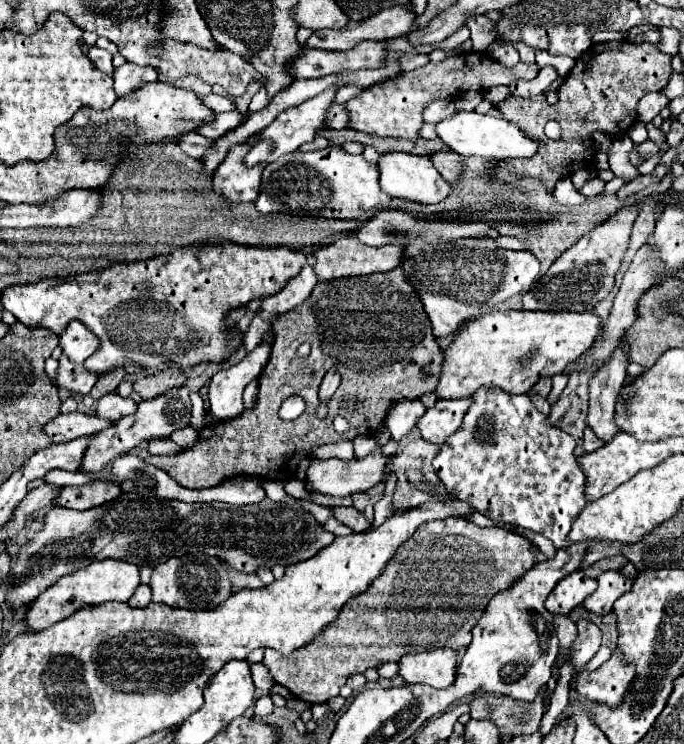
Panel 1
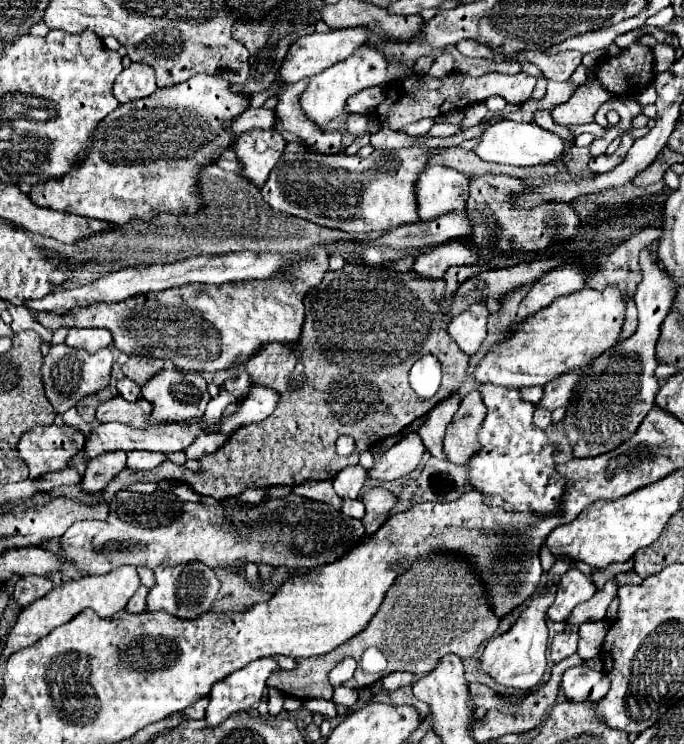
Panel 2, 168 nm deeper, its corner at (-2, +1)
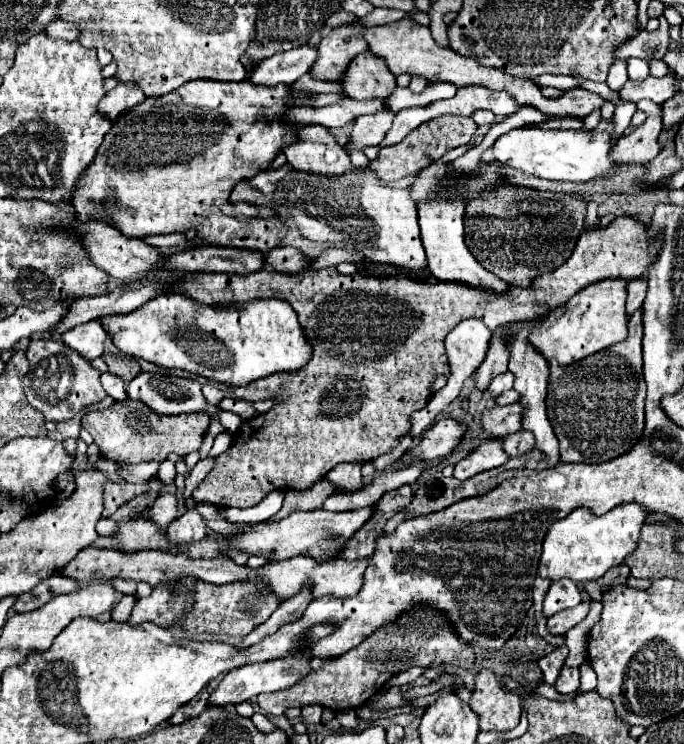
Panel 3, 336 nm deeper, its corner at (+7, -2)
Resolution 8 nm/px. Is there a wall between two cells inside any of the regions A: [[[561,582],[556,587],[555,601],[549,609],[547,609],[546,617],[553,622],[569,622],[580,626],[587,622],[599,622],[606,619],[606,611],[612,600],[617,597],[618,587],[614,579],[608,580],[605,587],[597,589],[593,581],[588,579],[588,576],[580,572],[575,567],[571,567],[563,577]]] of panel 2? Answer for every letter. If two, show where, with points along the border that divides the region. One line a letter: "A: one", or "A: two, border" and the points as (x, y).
A: two, border (598, 590), (591, 597), (579, 603), (568, 614), (566, 621)

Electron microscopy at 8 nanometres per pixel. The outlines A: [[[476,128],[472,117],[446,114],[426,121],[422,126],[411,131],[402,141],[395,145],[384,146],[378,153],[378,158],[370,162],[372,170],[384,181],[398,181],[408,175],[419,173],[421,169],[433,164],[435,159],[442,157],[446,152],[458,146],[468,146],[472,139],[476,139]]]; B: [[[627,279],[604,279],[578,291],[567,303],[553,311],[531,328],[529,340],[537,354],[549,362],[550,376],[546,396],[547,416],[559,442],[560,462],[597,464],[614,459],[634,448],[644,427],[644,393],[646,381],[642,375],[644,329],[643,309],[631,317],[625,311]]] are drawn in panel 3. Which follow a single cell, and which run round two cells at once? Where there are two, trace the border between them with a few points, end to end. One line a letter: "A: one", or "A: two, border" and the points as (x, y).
A: one
B: two, border (629, 317), (627, 334), (619, 342), (568, 365), (560, 365), (554, 360), (549, 362)

